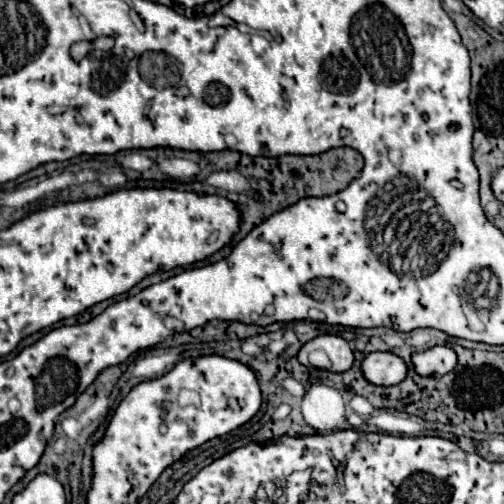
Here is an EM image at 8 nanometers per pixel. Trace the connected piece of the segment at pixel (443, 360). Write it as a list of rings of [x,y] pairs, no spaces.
[[[434,346],[424,352],[414,352],[412,364],[420,376],[444,376],[454,370],[456,354],[446,346]]]

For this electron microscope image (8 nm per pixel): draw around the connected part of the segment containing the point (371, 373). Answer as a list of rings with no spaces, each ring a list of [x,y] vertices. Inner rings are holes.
[[[372,352],[362,360],[362,374],[376,386],[392,386],[406,378],[406,364],[390,352]]]

